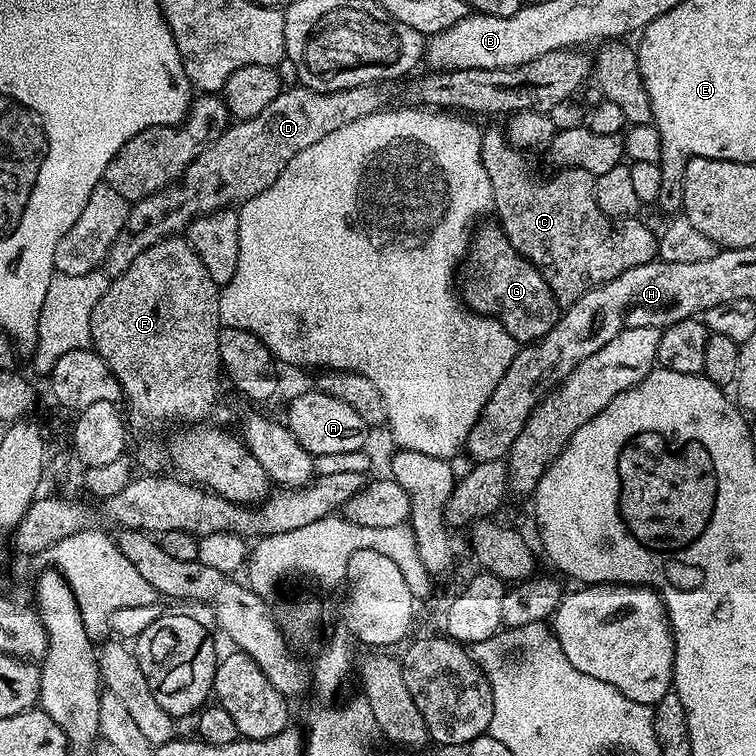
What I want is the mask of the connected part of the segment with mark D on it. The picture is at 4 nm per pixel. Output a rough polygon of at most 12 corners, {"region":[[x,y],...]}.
{"region":[[383,83],[282,90],[129,207],[103,271],[262,194],[294,154],[381,111]]}

